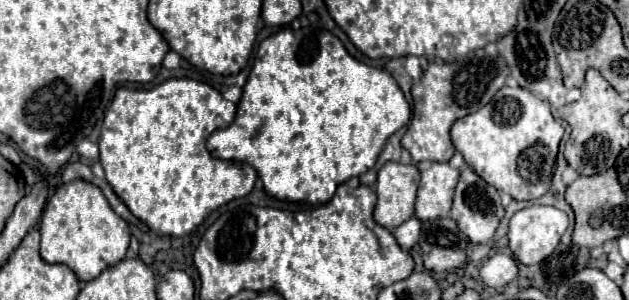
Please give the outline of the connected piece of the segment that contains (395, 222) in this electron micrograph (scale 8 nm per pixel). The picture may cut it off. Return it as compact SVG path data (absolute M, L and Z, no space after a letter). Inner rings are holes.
M385 163L377 175L377 207L375 207L375 221L385 229L395 229L415 213L415 193L419 187L419 171L415 165L403 163Z

